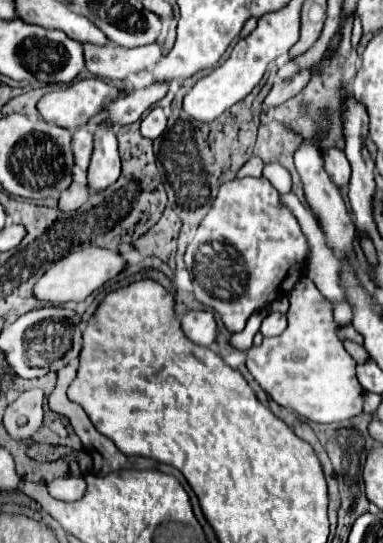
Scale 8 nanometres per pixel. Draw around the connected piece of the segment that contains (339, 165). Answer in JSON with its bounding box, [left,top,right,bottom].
[324,148,350,188]

